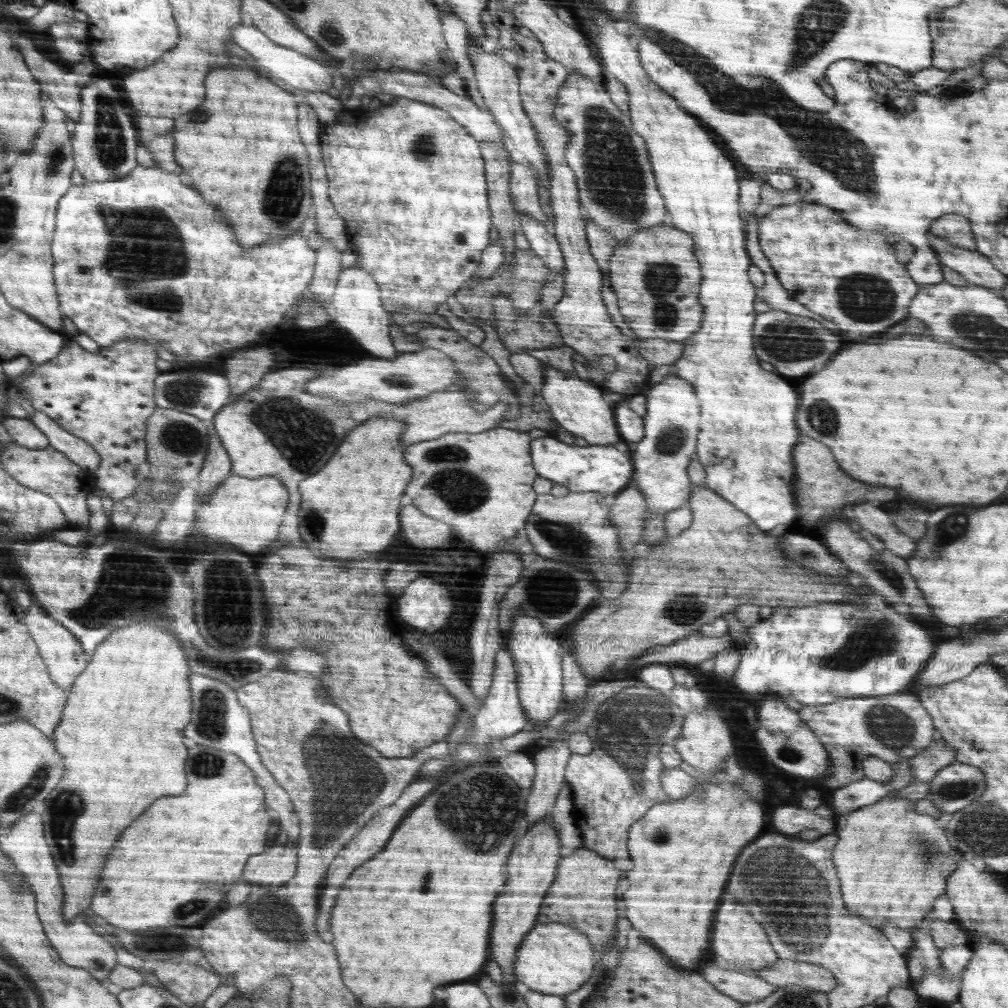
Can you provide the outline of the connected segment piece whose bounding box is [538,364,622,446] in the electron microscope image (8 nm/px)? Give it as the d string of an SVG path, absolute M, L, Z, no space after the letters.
M546 364L543 372L544 384L540 386L538 392L562 428L577 436L580 442L588 445L616 446L622 442L618 434L619 428L616 428L614 424L614 414L602 402L604 396L596 386L586 384L586 381L578 378L576 374L562 374Z

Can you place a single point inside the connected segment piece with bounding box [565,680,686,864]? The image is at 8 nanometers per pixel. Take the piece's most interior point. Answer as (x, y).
(613, 787)

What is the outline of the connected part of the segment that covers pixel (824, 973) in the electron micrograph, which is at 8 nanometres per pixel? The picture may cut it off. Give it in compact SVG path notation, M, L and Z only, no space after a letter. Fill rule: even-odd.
M779 958L772 966L754 971L769 983L780 986L804 986L817 992L828 993L835 989L835 976L824 966Z

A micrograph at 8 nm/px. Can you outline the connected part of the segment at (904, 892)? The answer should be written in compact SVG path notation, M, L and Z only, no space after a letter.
M882 798L874 805L853 812L837 828L839 843L834 851L835 870L843 884L844 902L852 914L880 922L892 918L924 918L932 912L936 898L947 892L947 881L956 871L959 856L952 850L938 822L930 816L916 814L912 806L914 800Z

